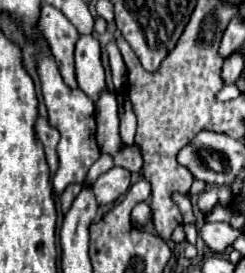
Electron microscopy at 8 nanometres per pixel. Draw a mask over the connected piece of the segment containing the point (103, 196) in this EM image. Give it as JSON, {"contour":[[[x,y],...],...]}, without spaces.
{"contour":[[[113,166],[109,172],[97,178],[97,182],[93,184],[93,194],[97,198],[97,204],[105,206],[115,202],[119,196],[123,196],[129,186],[131,186],[131,172],[125,168]]]}

